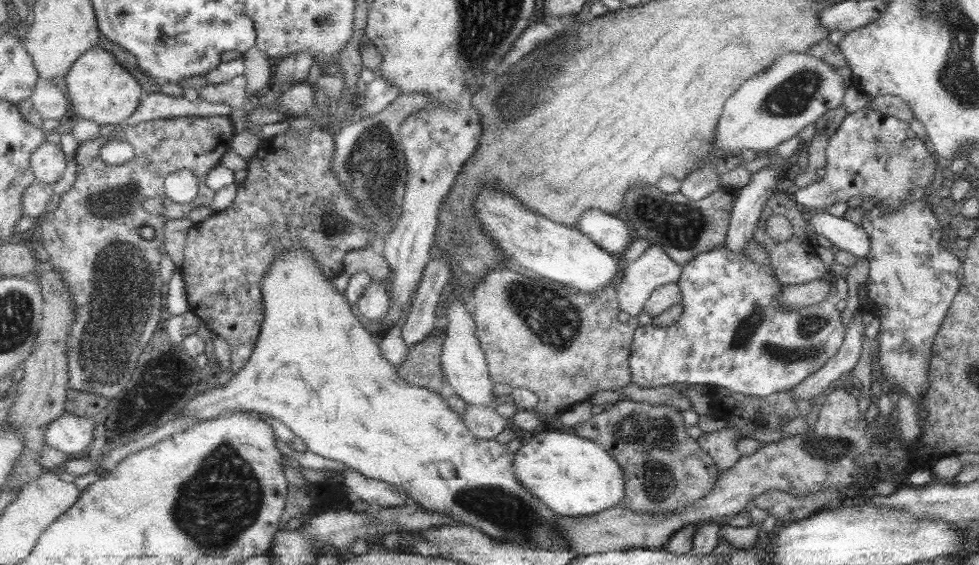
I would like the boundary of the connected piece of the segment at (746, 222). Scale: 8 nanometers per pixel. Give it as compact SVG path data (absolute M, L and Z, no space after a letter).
M763 167L751 173L747 184L737 189L727 220L728 230L723 249L741 256L747 241L752 238L765 201L774 192L777 179L786 173L777 167Z

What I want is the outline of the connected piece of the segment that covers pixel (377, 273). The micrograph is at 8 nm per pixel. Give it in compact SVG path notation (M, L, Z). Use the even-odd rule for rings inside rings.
M372 246L352 250L345 258L344 270L349 275L368 272L378 282L385 283L392 277L392 268L384 254L377 252Z

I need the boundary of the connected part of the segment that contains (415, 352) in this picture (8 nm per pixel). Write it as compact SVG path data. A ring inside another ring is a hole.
M445 316L435 332L419 344L410 346L409 356L398 365L400 375L415 386L438 391L443 388L442 350L446 339Z

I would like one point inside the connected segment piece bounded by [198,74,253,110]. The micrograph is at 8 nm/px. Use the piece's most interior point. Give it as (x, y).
(234, 92)

